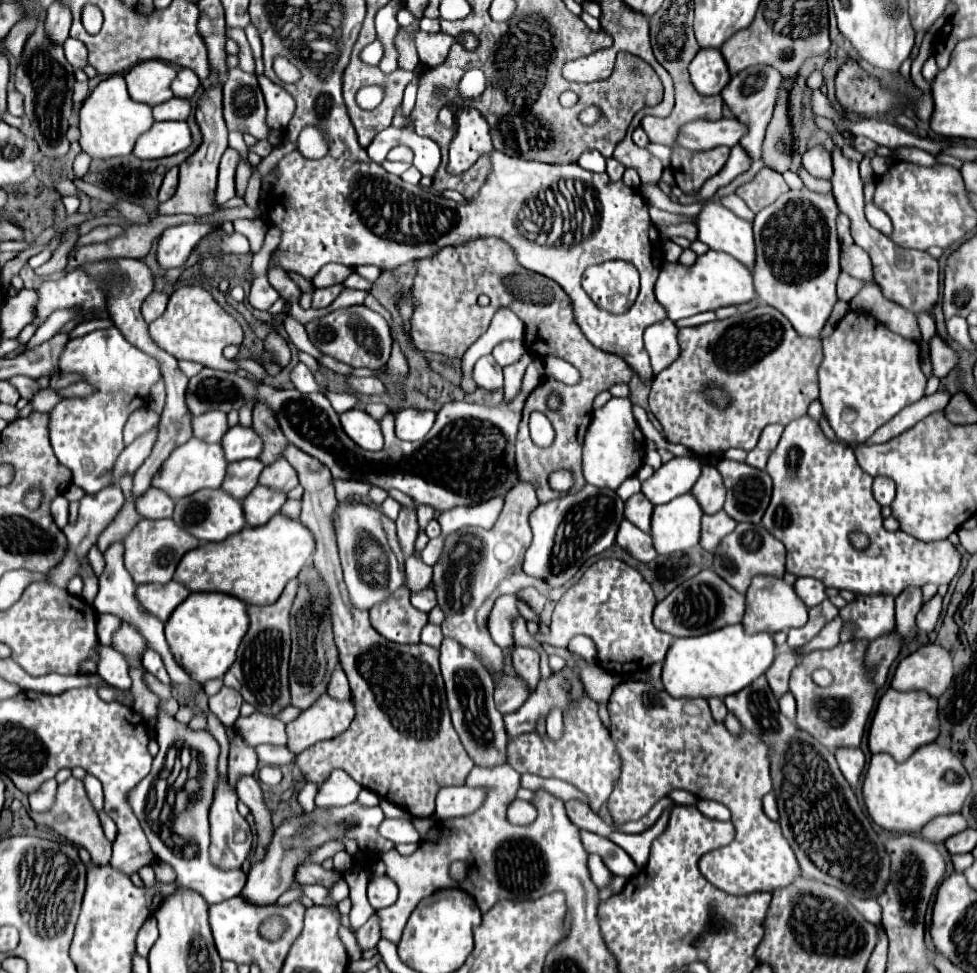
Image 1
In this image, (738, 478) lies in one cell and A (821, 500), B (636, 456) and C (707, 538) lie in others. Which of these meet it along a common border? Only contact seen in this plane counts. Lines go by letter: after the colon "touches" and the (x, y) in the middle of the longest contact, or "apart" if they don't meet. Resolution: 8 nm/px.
A: touches (771, 494)
B: apart
C: touches (730, 516)

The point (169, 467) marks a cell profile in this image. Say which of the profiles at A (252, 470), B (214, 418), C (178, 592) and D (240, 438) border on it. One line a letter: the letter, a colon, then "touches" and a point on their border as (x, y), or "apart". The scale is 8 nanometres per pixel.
A: touches (224, 475)
B: touches (204, 441)
C: apart
D: touches (223, 453)

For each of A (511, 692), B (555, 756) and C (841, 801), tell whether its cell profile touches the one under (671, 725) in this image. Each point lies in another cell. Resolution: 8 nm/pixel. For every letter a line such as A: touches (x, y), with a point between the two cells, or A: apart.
A: apart
B: touches (619, 761)
C: touches (767, 754)

